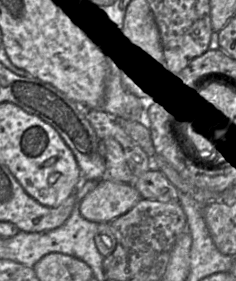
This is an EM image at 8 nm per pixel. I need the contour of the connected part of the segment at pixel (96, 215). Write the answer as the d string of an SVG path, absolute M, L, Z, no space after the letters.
M101 179L82 199L80 212L89 221L110 223L129 211L141 198L139 191L130 184Z

